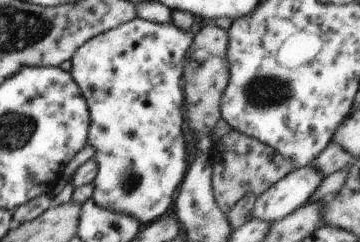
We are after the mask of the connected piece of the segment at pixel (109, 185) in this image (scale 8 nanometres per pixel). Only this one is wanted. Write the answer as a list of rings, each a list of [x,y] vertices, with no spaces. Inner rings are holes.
[[[139,17],[120,24],[87,41],[71,59],[70,73],[81,86],[90,106],[90,142],[95,148],[96,177],[92,199],[99,208],[127,214],[147,225],[163,216],[171,204],[177,186],[186,178],[185,136],[183,136],[183,60],[194,40],[193,32],[181,30],[172,22],[155,24]]]

